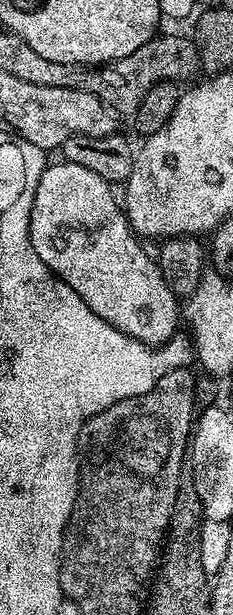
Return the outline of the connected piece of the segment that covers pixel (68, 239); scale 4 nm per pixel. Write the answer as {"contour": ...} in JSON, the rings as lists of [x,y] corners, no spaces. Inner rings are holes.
{"contour":[[[58,162],[59,164],[48,163],[43,169],[41,178],[35,187],[35,197],[33,198],[31,221],[29,222],[29,234],[31,235],[31,245],[37,254],[37,258],[41,258],[41,262],[45,262],[45,266],[49,266],[49,270],[54,272],[60,280],[69,285],[78,296],[85,302],[85,306],[89,306],[89,310],[93,310],[93,314],[97,314],[105,322],[109,322],[109,326],[113,326],[117,330],[121,330],[127,336],[132,336],[137,342],[158,346],[170,340],[176,335],[177,328],[175,323],[181,320],[181,304],[171,287],[165,282],[163,271],[159,269],[156,257],[151,256],[142,248],[140,237],[131,231],[131,224],[127,221],[127,215],[123,211],[120,201],[113,193],[112,185],[102,180],[97,174],[93,174],[93,170],[85,170],[85,166],[77,166],[76,164],[68,164],[66,162]]]}

